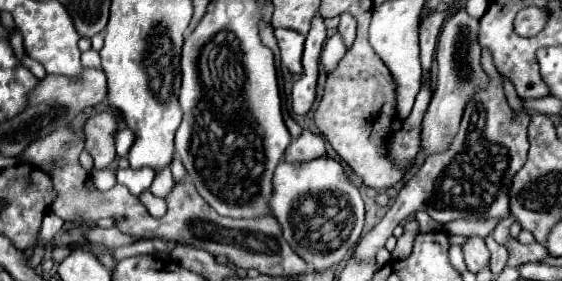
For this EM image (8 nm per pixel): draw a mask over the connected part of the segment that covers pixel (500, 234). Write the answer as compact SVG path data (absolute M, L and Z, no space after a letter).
M508 217L497 225L492 233L493 238L497 243L500 243L503 246L506 245L507 238L510 235L509 228L513 223L513 219L511 219L511 217Z

